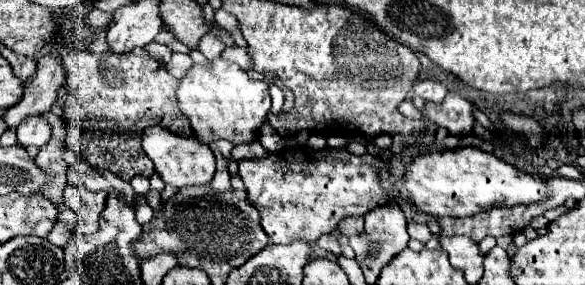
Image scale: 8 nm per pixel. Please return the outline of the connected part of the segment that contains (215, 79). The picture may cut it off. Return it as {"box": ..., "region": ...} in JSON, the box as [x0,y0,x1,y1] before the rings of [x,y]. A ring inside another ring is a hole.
{"box":[178,58,270,144],"region":[[[216,58],[210,68],[192,66],[178,88],[178,106],[192,122],[194,138],[202,144],[228,140],[236,144],[248,144],[258,138],[260,126],[268,120],[270,92],[264,82],[252,82],[248,74],[228,60]]]}

